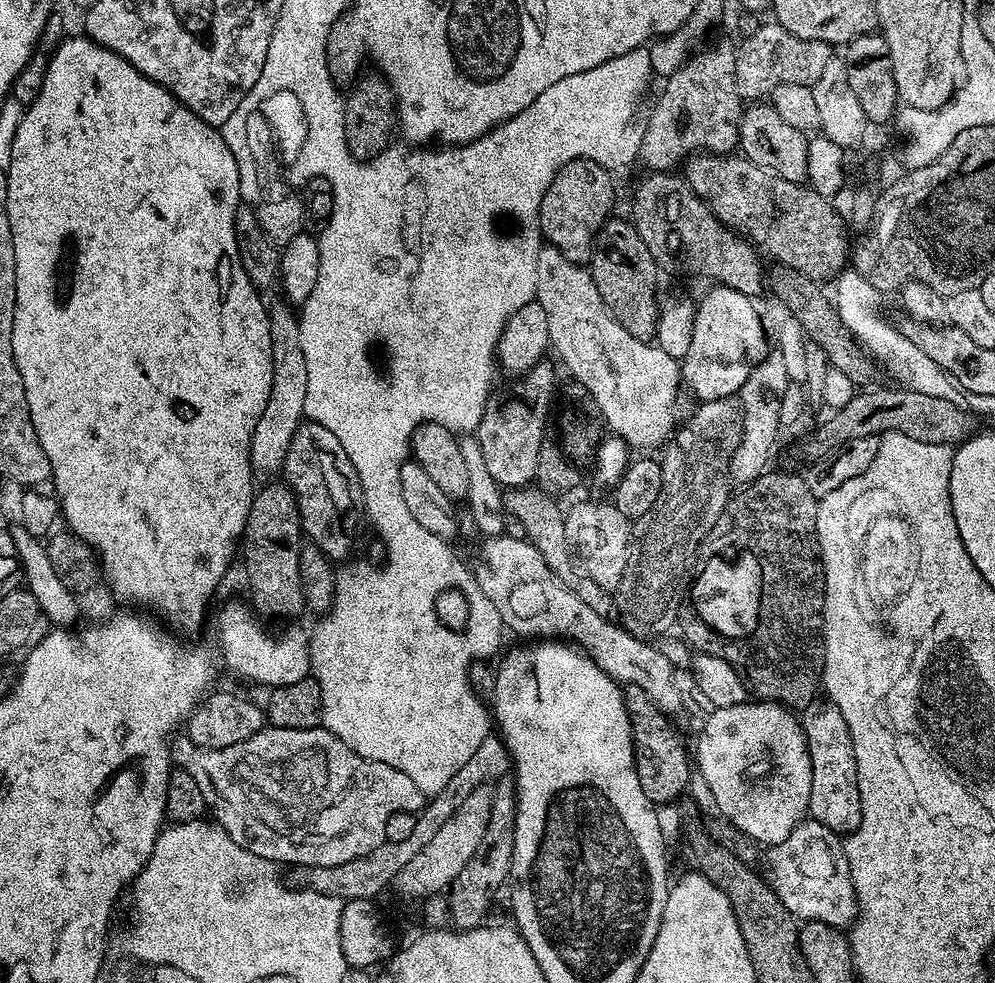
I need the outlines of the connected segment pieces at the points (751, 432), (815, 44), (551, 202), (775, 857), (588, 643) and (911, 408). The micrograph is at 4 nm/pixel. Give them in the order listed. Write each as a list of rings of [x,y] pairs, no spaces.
[[[769,354],[753,367],[752,373],[740,387],[738,400],[744,414],[744,433],[728,467],[728,475],[733,485],[752,484],[759,476],[769,471],[768,459],[771,458],[772,451],[776,448],[776,439],[782,431],[780,423],[782,394],[786,394],[789,382],[783,358],[779,354]]]
[[[775,22],[761,23],[759,30],[741,44],[744,45],[736,52],[736,89],[744,102],[763,101],[771,97],[777,86],[786,82],[793,86],[816,84],[818,78],[822,78],[822,70],[826,70],[826,62],[834,58],[833,45],[824,40],[798,38]]]
[[[571,160],[554,174],[540,207],[540,230],[543,239],[570,262],[581,266],[592,259],[592,249],[600,228],[613,215],[612,176],[609,169],[593,160]]]
[[[805,818],[792,831],[790,838],[765,847],[763,852],[766,883],[797,921],[821,920],[844,930],[856,919],[858,905],[854,882],[850,878],[850,866],[837,833],[829,832],[817,820]]]
[[[501,534],[495,538],[485,539],[483,543],[484,565],[482,565],[480,569],[477,567],[474,575],[476,577],[476,581],[478,582],[478,586],[482,590],[482,594],[486,594],[486,598],[490,598],[490,602],[494,602],[494,610],[498,610],[498,614],[500,615],[500,623],[505,629],[507,629],[507,631],[509,628],[510,631],[517,632],[520,636],[540,636],[536,638],[539,638],[544,642],[571,642],[577,649],[582,650],[583,654],[588,656],[593,663],[597,664],[598,667],[600,667],[600,669],[602,669],[602,671],[605,672],[611,680],[615,680],[621,685],[637,684],[639,688],[646,690],[646,694],[649,698],[651,698],[652,701],[666,713],[675,714],[675,712],[679,710],[680,688],[676,685],[675,674],[672,673],[675,672],[674,665],[671,664],[666,657],[664,657],[663,651],[661,651],[659,647],[656,649],[655,646],[652,645],[655,643],[645,642],[643,639],[630,635],[619,623],[613,622],[613,624],[611,624],[611,619],[609,619],[608,616],[594,614],[594,610],[590,610],[590,606],[586,606],[586,602],[582,602],[582,598],[578,598],[578,594],[574,594],[574,590],[567,588],[562,582],[562,578],[558,578],[554,574],[554,570],[550,570],[550,566],[546,566],[546,558],[542,558],[542,554],[534,545],[532,545],[532,543],[530,543],[528,539],[519,540],[518,538],[510,538],[508,535]]]
[[[893,386],[894,388],[876,388],[873,392],[864,392],[868,390],[857,391],[850,402],[846,402],[844,408],[835,409],[831,413],[829,420],[824,420],[812,432],[809,440],[804,440],[801,444],[796,444],[792,448],[792,456],[796,460],[803,462],[815,462],[825,460],[832,453],[838,451],[846,442],[854,442],[854,438],[870,438],[871,436],[883,436],[886,432],[897,432],[906,434],[906,438],[914,438],[918,442],[930,442],[931,444],[946,444],[949,446],[959,446],[965,440],[971,440],[977,435],[976,428],[977,417],[972,415],[966,409],[959,409],[952,402],[946,402],[943,398],[934,398],[927,394],[911,392],[903,386]]]

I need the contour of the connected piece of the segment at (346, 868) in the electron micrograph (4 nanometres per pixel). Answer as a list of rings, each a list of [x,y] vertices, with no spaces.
[[[489,734],[482,742],[482,746],[478,746],[478,750],[474,750],[474,754],[466,758],[462,770],[458,770],[458,774],[454,774],[454,778],[450,778],[450,782],[446,782],[446,786],[435,792],[421,808],[416,816],[413,832],[403,842],[397,844],[385,842],[365,856],[358,856],[352,861],[342,862],[341,865],[293,867],[289,871],[292,873],[289,874],[287,883],[296,890],[307,889],[309,892],[317,892],[342,901],[352,899],[375,901],[379,892],[387,884],[389,887],[395,881],[396,875],[422,851],[422,846],[427,846],[434,839],[434,834],[438,834],[438,830],[446,826],[446,822],[456,813],[458,806],[462,806],[462,802],[466,802],[466,798],[474,794],[474,790],[505,779],[513,764],[512,755],[505,741],[499,735]]]

